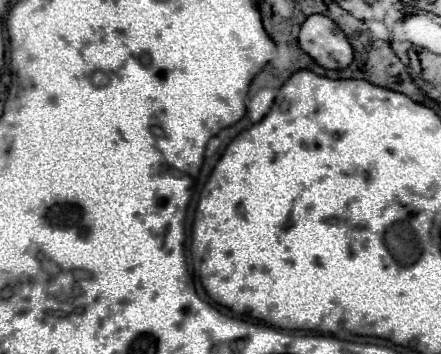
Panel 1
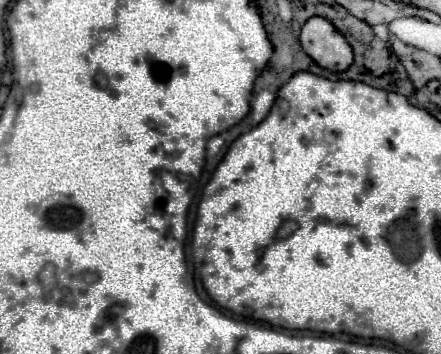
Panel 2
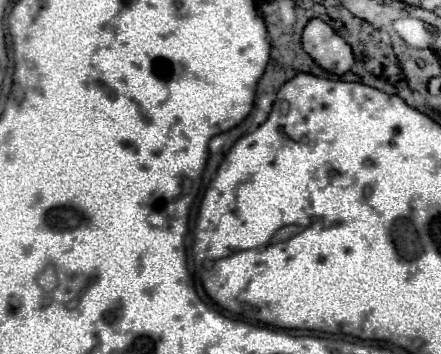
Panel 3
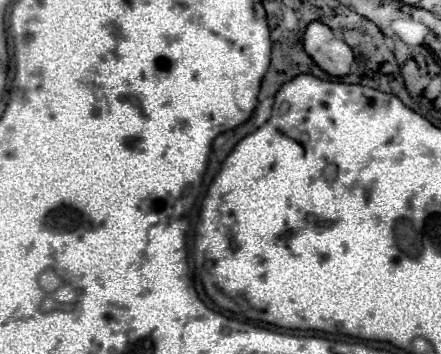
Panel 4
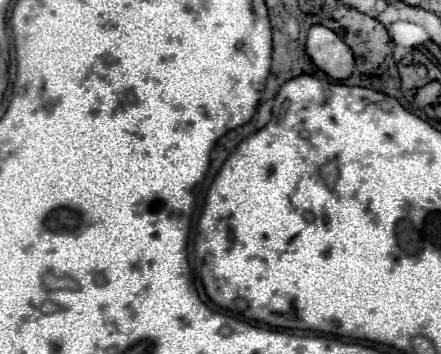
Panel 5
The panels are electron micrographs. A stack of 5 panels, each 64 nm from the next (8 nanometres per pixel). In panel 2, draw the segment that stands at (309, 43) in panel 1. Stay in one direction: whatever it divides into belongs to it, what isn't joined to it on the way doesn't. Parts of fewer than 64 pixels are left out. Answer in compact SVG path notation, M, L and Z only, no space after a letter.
M312 16L300 34L302 50L322 68L342 72L352 64L352 48L344 36L322 16Z

